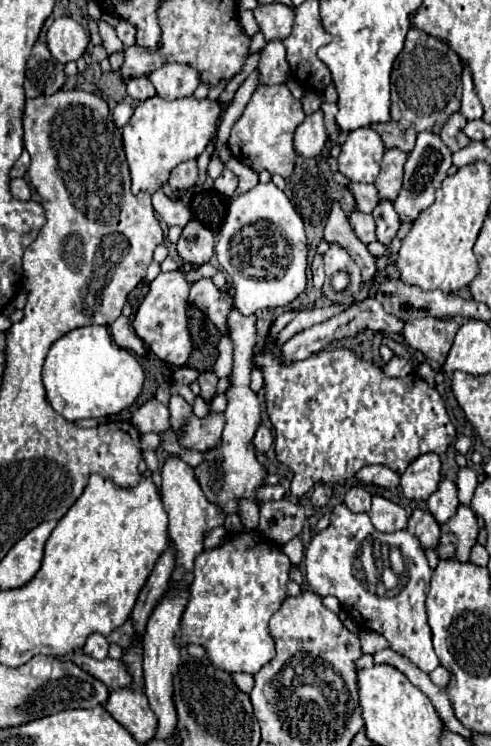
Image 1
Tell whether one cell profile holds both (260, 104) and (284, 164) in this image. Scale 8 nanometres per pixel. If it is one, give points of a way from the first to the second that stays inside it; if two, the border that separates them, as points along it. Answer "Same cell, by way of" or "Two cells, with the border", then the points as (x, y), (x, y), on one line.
Same cell, by way of (262, 146)

